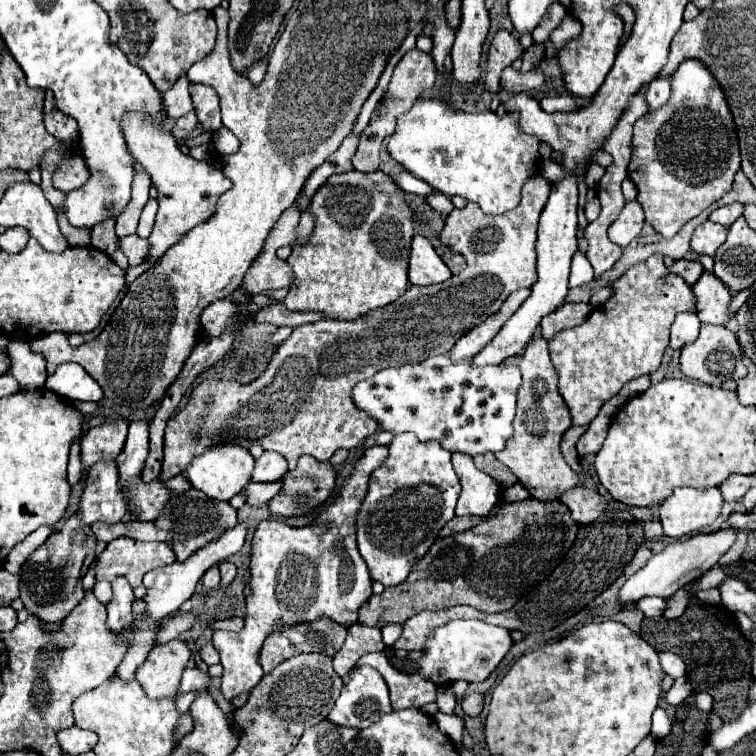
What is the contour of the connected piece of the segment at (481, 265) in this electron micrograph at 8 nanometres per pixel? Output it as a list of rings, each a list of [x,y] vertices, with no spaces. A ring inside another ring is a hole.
[[[535,173],[525,181],[519,205],[503,215],[485,215],[473,201],[463,209],[455,207],[445,219],[441,243],[465,258],[467,265],[459,275],[439,285],[411,285],[397,303],[367,313],[367,317],[353,323],[317,321],[297,325],[273,351],[265,371],[247,385],[235,379],[199,383],[189,403],[167,421],[163,477],[183,473],[201,449],[219,443],[243,447],[259,443],[267,451],[281,453],[289,461],[289,469],[295,469],[303,453],[323,461],[331,459],[339,447],[357,447],[377,431],[377,423],[367,413],[357,411],[351,401],[351,389],[361,379],[389,365],[425,361],[429,357],[429,333],[437,341],[455,345],[459,337],[493,315],[511,291],[531,287],[537,281],[535,233],[549,193],[549,181]],[[199,421],[203,423],[201,429],[197,427]]]

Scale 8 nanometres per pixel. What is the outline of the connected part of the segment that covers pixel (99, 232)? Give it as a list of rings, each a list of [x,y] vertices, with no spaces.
[[[107,217],[105,221],[101,221],[93,227],[91,245],[101,249],[107,255],[111,255],[117,249],[117,235],[115,235],[115,219],[113,217]]]

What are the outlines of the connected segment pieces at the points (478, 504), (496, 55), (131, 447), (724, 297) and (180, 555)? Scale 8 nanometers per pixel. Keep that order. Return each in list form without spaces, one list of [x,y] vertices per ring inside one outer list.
[[[455,453],[453,467],[463,485],[455,513],[485,517],[491,511],[491,507],[499,501],[499,493],[501,493],[499,483],[487,473],[479,471],[471,457]]]
[[[499,29],[489,45],[487,51],[487,69],[485,69],[485,81],[483,87],[491,93],[499,91],[499,75],[501,71],[511,65],[521,55],[521,45],[517,37],[507,33],[505,29]]]
[[[135,419],[129,423],[129,435],[125,441],[123,451],[117,457],[119,465],[119,485],[123,485],[131,477],[141,475],[141,465],[145,463],[147,451],[149,451],[149,433],[147,433],[149,421],[147,419]]]
[[[703,271],[701,279],[693,285],[693,297],[697,305],[695,313],[701,323],[727,325],[733,317],[733,313],[729,311],[731,293],[713,273]]]
[[[189,489],[181,495],[173,495],[153,523],[157,529],[171,533],[171,539],[167,541],[167,545],[173,549],[175,559],[187,561],[193,555],[193,551],[199,551],[207,543],[215,541],[227,529],[233,529],[237,525],[237,511],[227,501],[217,501],[197,489]]]

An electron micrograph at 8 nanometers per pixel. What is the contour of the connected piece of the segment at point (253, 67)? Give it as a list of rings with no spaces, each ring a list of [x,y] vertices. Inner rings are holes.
[[[259,59],[259,61],[253,61],[253,63],[249,65],[249,69],[245,71],[245,75],[247,75],[249,79],[253,79],[253,83],[257,85],[257,83],[265,77],[265,71],[267,71],[267,59]]]

